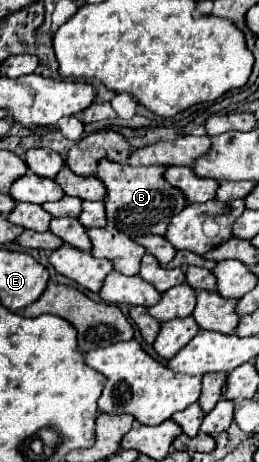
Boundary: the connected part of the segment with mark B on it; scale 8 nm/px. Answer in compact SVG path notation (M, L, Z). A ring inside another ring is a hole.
M103 160L97 166L95 176L105 184L105 212L107 212L107 228L121 230L127 236L141 236L141 234L157 234L163 236L171 218L185 208L185 196L173 188L163 178L163 166L121 166L111 160Z

